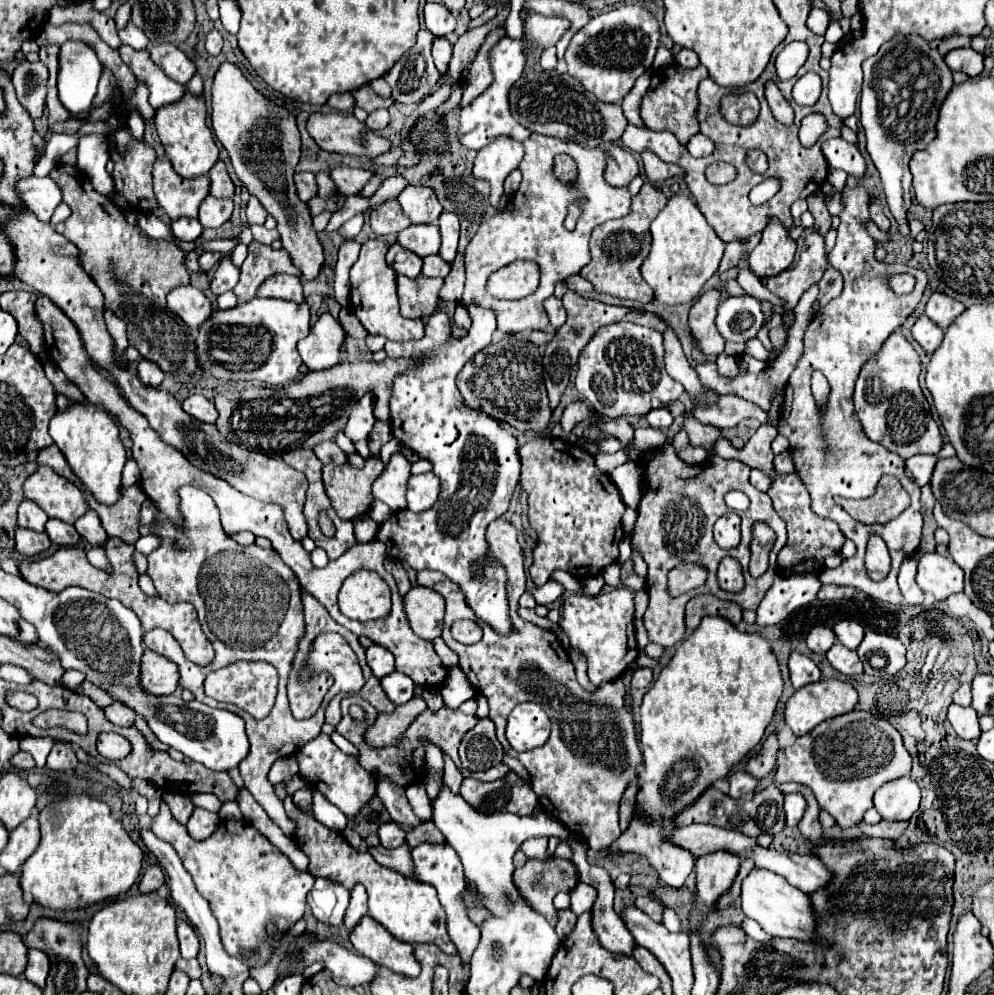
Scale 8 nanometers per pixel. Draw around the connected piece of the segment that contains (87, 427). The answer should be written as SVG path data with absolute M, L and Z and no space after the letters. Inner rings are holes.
M72 404L66 412L60 412L50 420L50 436L90 496L108 506L122 498L120 474L128 458L118 436L118 426L104 408L94 404Z

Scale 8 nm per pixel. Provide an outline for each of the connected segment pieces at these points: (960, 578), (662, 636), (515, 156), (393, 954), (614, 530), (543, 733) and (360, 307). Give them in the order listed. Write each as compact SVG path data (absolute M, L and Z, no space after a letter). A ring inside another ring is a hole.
M924 554L918 562L918 586L936 600L946 600L950 594L964 589L964 570L946 556Z
M688 416L684 420L684 430L688 432L690 438L690 446L698 446L704 448L706 460L700 464L690 464L686 460L680 458L678 450L672 444L662 444L656 446L652 450L642 452L640 456L640 466L644 466L644 484L642 484L642 500L638 504L638 518L634 524L634 532L632 532L632 550L640 552L644 562L648 564L648 576L646 576L646 592L650 596L650 604L644 612L644 628L648 632L650 642L656 642L664 648L674 646L676 642L682 640L684 632L686 632L686 624L684 624L684 606L688 600L700 596L700 594L712 594L718 596L720 600L730 600L736 602L742 610L756 610L758 602L764 598L766 590L772 586L774 578L776 578L776 554L778 550L786 544L786 524L784 520L774 512L770 496L758 492L754 486L750 486L748 482L748 474L750 468L744 462L738 460L726 460L722 456L718 456L714 452L714 444L722 438L722 430L714 428L714 426L706 426L700 420L696 420L694 416ZM730 490L740 490L750 498L750 506L744 512L738 512L738 516L742 518L742 540L736 548L724 550L716 544L714 536L712 536L712 526L714 522L732 512L732 508L726 506L724 496ZM754 522L766 522L774 532L776 532L776 544L770 552L770 568L754 578L748 572L748 560L750 560L750 528ZM724 556L740 556L740 564L744 566L744 578L746 578L746 586L740 594L728 594L724 590L718 588L718 580L716 580L716 568L720 558ZM678 564L698 564L704 566L708 570L708 580L704 586L690 590L684 596L672 598L666 592L666 574L678 566Z
M496 138L490 146L482 148L474 160L472 176L476 180L488 180L492 186L492 196L500 198L502 182L506 176L518 168L522 160L522 144L512 138Z
M366 916L350 934L352 946L378 966L386 966L396 974L416 978L420 974L420 962L414 956L414 946L394 938L382 924Z
M536 434L534 438L530 438L520 448L520 458L520 488L528 494L528 522L538 534L538 544L534 548L534 564L530 566L530 578L534 586L546 584L554 570L566 570L574 578L602 574L606 566L618 560L618 544L624 538L622 514L626 506L610 476L598 470L594 456L588 450L552 434Z
M534 702L518 704L508 716L506 738L508 738L510 746L518 752L542 746L550 731L551 722L548 720L546 712ZM524 714L532 714L534 718L526 718Z
M374 238L374 240L366 240L362 244L360 250L360 258L354 262L354 266L350 268L350 306L354 310L354 314L360 318L360 322L364 324L364 328L370 334L380 334L388 340L396 340L396 342L406 342L406 340L416 340L422 338L424 334L424 324L420 320L410 320L400 316L398 312L398 296L396 296L396 272L390 270L388 262L386 262L386 252L388 252L390 244L382 238Z

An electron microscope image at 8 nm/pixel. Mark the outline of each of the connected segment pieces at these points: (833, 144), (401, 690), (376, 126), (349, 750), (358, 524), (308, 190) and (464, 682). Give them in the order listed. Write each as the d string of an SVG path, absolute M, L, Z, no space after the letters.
M830 138L822 144L822 152L826 154L830 168L840 168L858 180L866 174L866 162L856 144L848 144L842 138Z
M392 672L388 674L386 678L380 680L386 696L398 706L398 704L406 704L414 694L414 682L406 676L406 674L400 674L400 672Z
M376 110L376 112L368 114L368 118L366 118L366 126L368 126L370 130L380 132L380 130L384 130L384 128L388 126L388 120L390 120L388 110Z
M334 732L334 734L332 734L332 742L334 742L342 752L346 752L346 754L354 756L354 758L356 758L356 762L360 760L360 752L358 752L358 748L356 748L352 742L348 742L344 736L340 736L338 732Z
M362 514L360 518L354 520L354 536L356 536L356 540L358 540L360 544L372 540L376 528L378 528L378 524L376 524L374 520L370 520L368 514Z
M296 172L294 180L296 180L296 188L298 188L298 198L302 202L316 196L316 180L314 180L312 172Z
M448 666L446 670L448 670L448 674L446 674L446 680L440 688L440 694L444 698L444 706L448 710L456 710L462 702L474 698L476 690L472 688L466 674L458 666Z

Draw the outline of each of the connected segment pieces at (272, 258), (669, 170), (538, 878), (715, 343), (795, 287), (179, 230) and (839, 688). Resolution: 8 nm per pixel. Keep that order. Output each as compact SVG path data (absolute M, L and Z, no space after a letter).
M252 242L248 246L248 258L244 260L240 270L242 270L240 282L234 288L238 302L250 302L256 296L260 284L274 274L286 272L298 276L298 270L290 262L290 256L286 254L284 248L274 250L272 246L258 244L258 242Z
M644 150L640 154L642 158L642 164L644 164L644 174L646 174L646 182L658 186L662 184L664 180L668 180L672 176L681 175L684 176L684 170L679 166L674 166L674 164L668 164L664 160L660 160L654 152L650 150Z
M548 858L548 860L528 860L522 868L514 870L514 886L520 896L526 898L528 906L542 914L550 926L556 926L556 908L552 904L558 892L568 892L576 886L578 876L570 860Z
M712 288L704 292L690 308L690 330L700 342L702 352L724 352L724 338L716 328L716 314L722 300L722 292Z
M816 232L806 236L806 242L800 252L800 262L772 278L762 278L762 284L776 294L780 300L784 300L782 308L782 326L786 330L794 324L794 308L800 300L800 296L822 278L826 270L826 254L824 254L824 238Z
M178 218L172 222L172 232L178 240L194 242L202 234L202 224L196 218Z
M822 678L822 680L814 682L814 684L802 686L800 690L796 690L796 692L792 694L792 698L786 702L786 708L784 708L786 724L792 728L792 732L794 732L796 736L804 736L804 734L808 734L814 726L818 726L820 722L854 710L856 702L858 702L858 694L856 694L856 690L852 688L852 684L842 682L842 680Z

